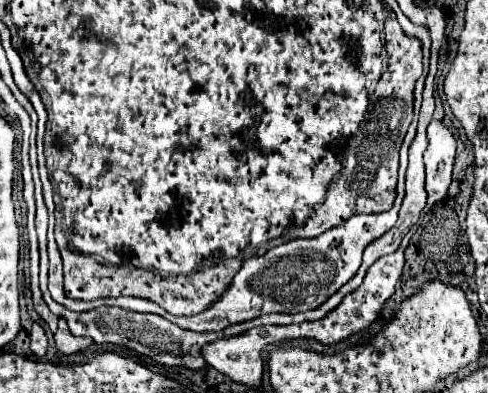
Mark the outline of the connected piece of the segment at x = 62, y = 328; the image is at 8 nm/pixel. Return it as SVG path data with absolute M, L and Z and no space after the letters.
M63 317L59 319L59 329L57 329L57 333L55 333L55 345L57 345L57 349L59 349L61 353L71 355L71 353L75 353L75 351L87 349L91 343L93 343L91 337L73 337L73 333L69 333L67 321L65 321Z

